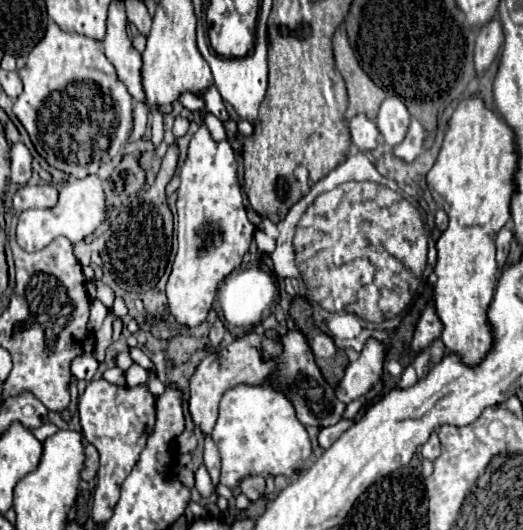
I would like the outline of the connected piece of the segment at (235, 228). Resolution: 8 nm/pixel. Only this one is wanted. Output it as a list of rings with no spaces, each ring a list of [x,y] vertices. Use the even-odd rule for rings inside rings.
[[[200,112],[200,128],[198,132],[192,136],[190,140],[190,148],[188,148],[188,158],[180,170],[180,188],[178,188],[178,251],[172,264],[172,271],[168,284],[166,284],[166,296],[170,302],[170,310],[176,316],[176,320],[180,324],[186,326],[198,326],[208,310],[212,308],[212,302],[216,298],[218,292],[218,284],[236,268],[240,266],[244,254],[250,248],[252,242],[252,234],[254,234],[254,226],[246,216],[246,208],[242,202],[242,190],[238,184],[238,176],[236,176],[236,158],[234,152],[228,144],[228,140],[216,142],[212,140],[206,124],[204,124],[204,114]],[[204,228],[216,228],[218,234],[212,236],[210,240],[206,240],[206,236],[202,234]]]

